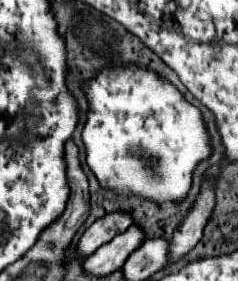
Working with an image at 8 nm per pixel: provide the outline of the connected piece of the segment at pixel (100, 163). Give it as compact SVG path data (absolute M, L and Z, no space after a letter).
M103 67L97 69L91 79L83 81L81 89L89 103L81 139L87 151L87 165L99 185L111 189L123 199L137 197L141 201L153 201L155 205L181 203L191 191L197 165L213 155L211 135L207 123L203 121L203 113L187 103L173 83L147 67Z

